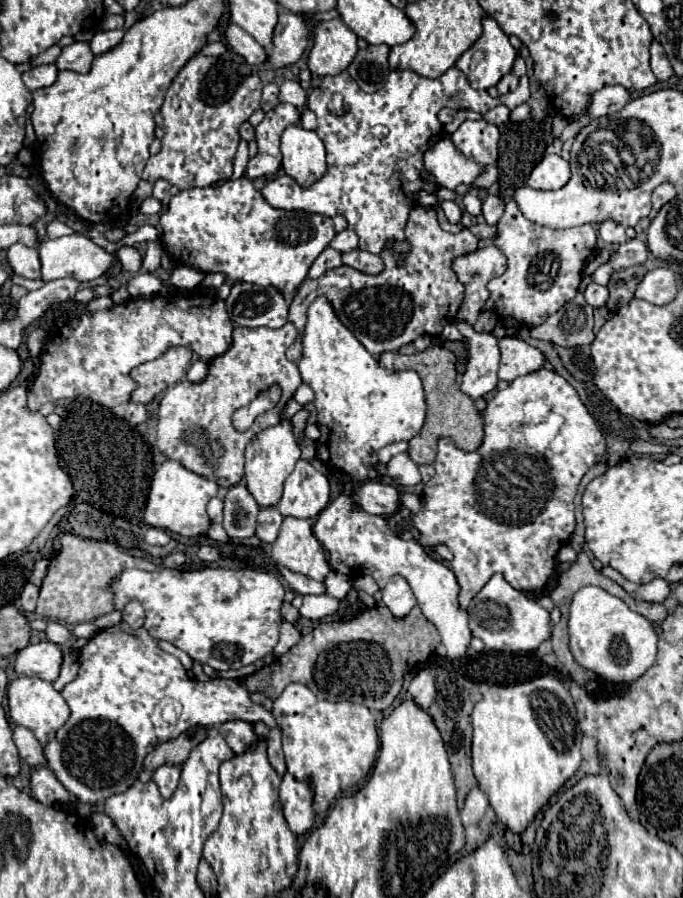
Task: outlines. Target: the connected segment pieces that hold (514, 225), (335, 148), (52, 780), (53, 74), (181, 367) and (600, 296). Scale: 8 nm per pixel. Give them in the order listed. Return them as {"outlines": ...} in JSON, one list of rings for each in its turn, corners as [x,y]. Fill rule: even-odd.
{"outlines":[[[[511,200],[497,224],[497,236],[492,240],[507,258],[507,272],[489,280],[489,298],[481,310],[493,310],[503,318],[517,320],[523,326],[541,326],[567,300],[571,300],[581,284],[581,270],[587,256],[595,250],[595,228],[583,224],[567,230],[543,228],[527,220]],[[555,262],[555,274],[551,266]]],[[[457,66],[449,68],[435,80],[417,76],[411,70],[397,70],[391,72],[385,86],[373,94],[359,90],[347,72],[325,76],[320,86],[308,95],[307,108],[317,114],[319,126],[315,132],[327,150],[327,172],[309,188],[299,186],[291,176],[279,176],[271,180],[261,194],[273,208],[315,212],[329,218],[335,214],[343,216],[349,222],[349,228],[357,232],[363,250],[381,254],[381,250],[391,248],[397,264],[403,266],[411,250],[405,226],[409,212],[417,202],[417,192],[425,190],[427,194],[435,194],[439,190],[439,184],[435,184],[435,178],[423,166],[423,154],[443,134],[437,118],[439,110],[449,106],[483,114],[499,104],[513,110],[527,100],[529,82],[521,82],[511,94],[493,98],[487,90],[471,88],[467,76],[463,76]],[[333,92],[345,96],[345,102],[351,106],[351,114],[331,116],[327,112],[327,102]]],[[[49,768],[35,770],[29,786],[31,786],[33,798],[39,800],[41,804],[51,806],[55,802],[69,802],[69,792],[63,788],[63,784],[59,784],[59,780]]],[[[55,64],[35,66],[33,70],[29,70],[29,72],[23,74],[23,82],[33,92],[33,90],[39,90],[39,88],[51,86],[57,80],[57,74],[59,74],[59,70],[55,68]]],[[[175,346],[169,348],[163,356],[133,368],[131,376],[139,382],[139,388],[131,394],[131,400],[139,404],[149,404],[167,386],[185,378],[191,360],[193,360],[191,348]]],[[[589,282],[589,286],[585,288],[585,300],[587,300],[587,304],[589,306],[593,306],[593,308],[599,308],[599,306],[603,306],[605,302],[607,302],[607,298],[609,298],[609,292],[607,292],[607,288],[605,286],[599,286],[599,284],[595,284],[595,282]]]]}

